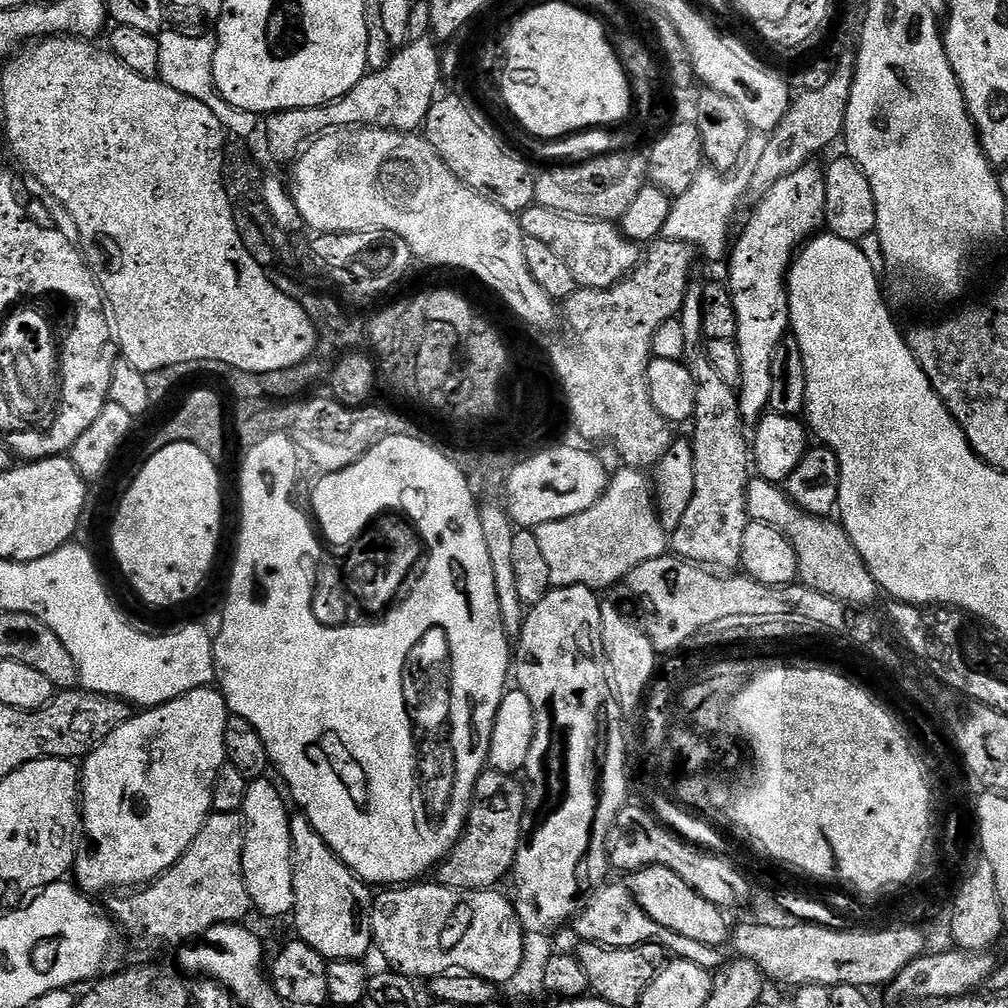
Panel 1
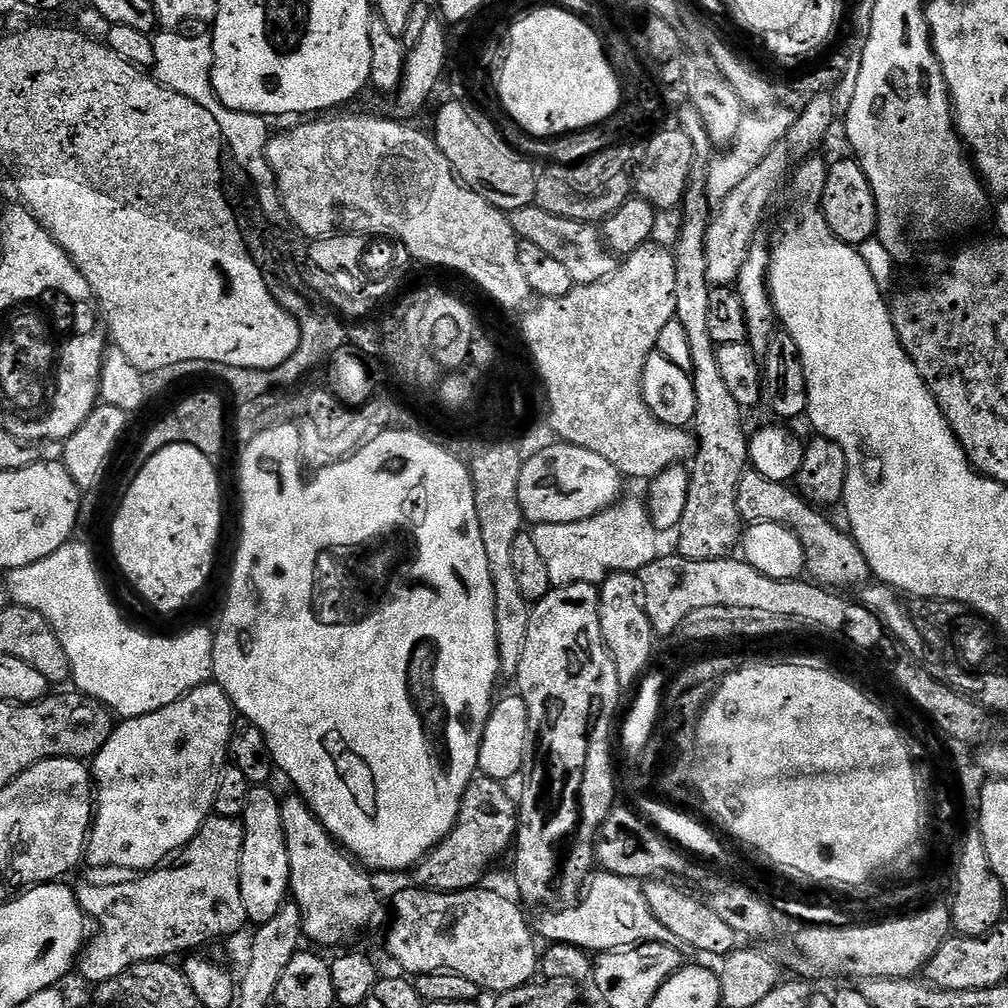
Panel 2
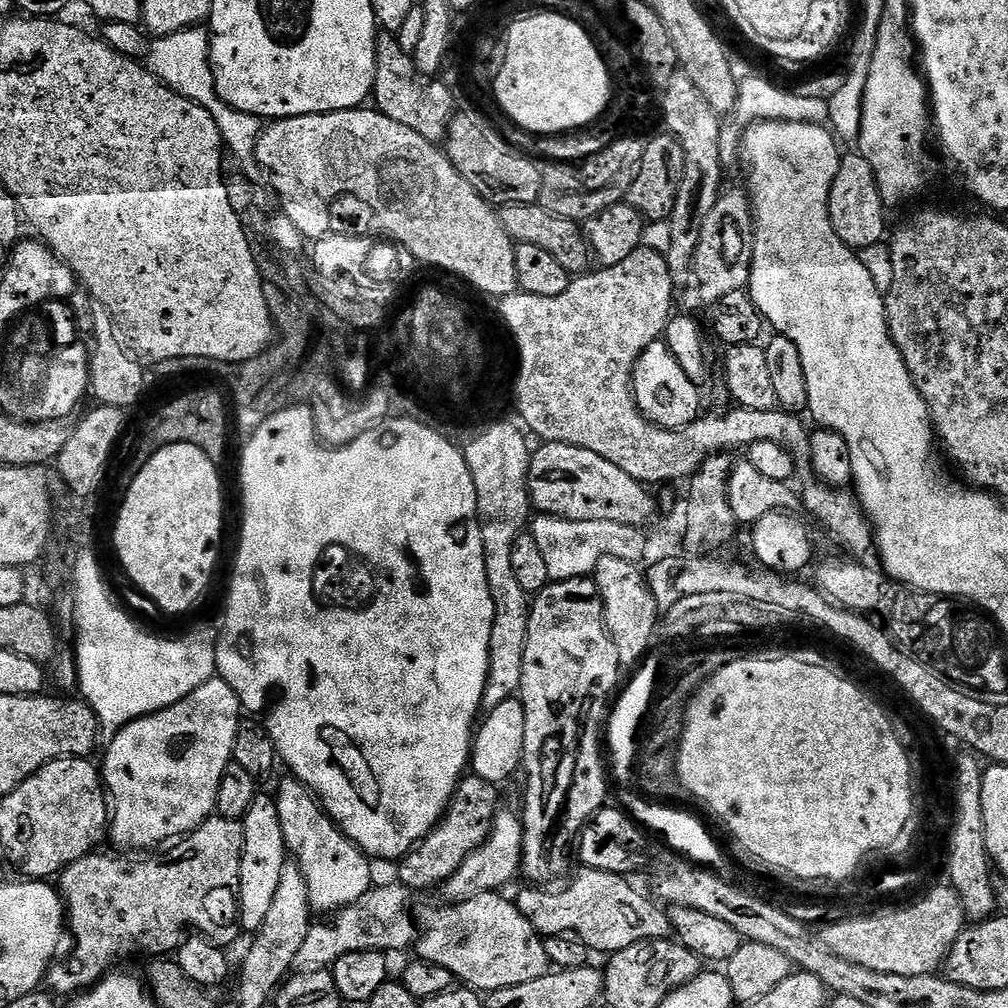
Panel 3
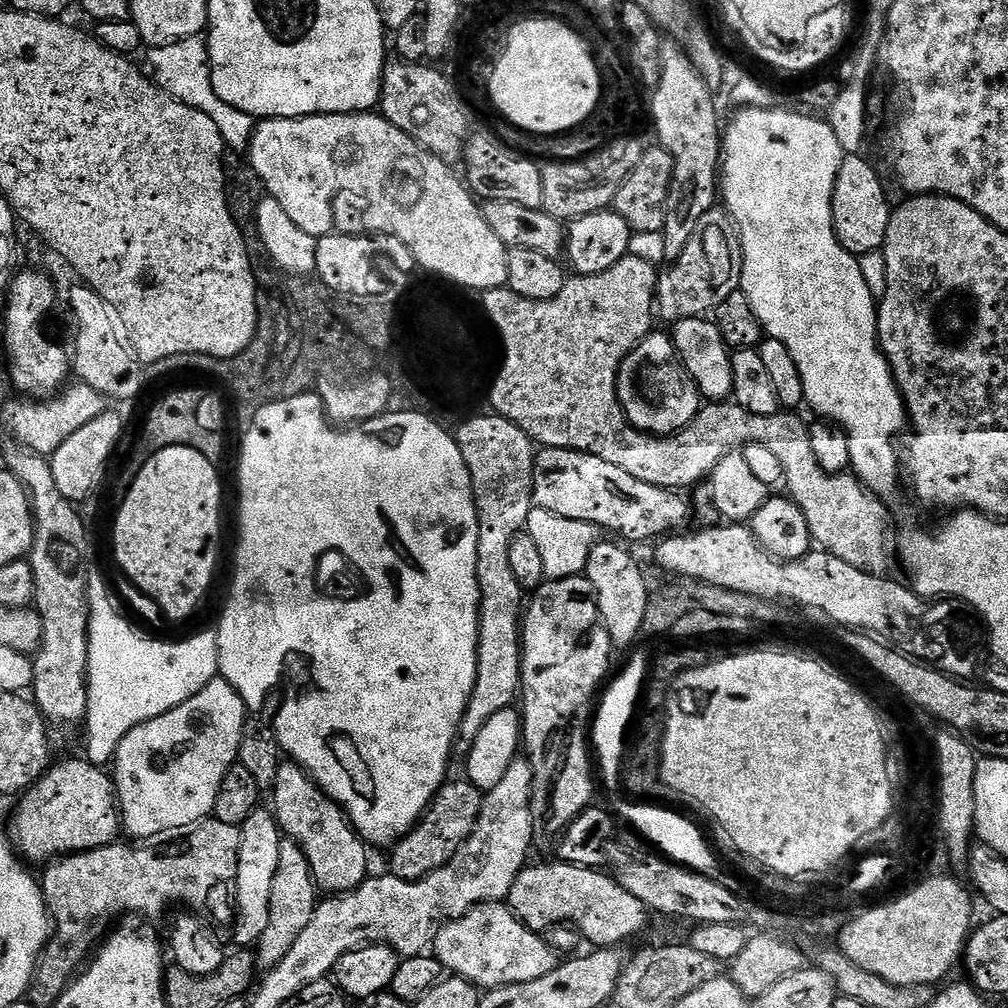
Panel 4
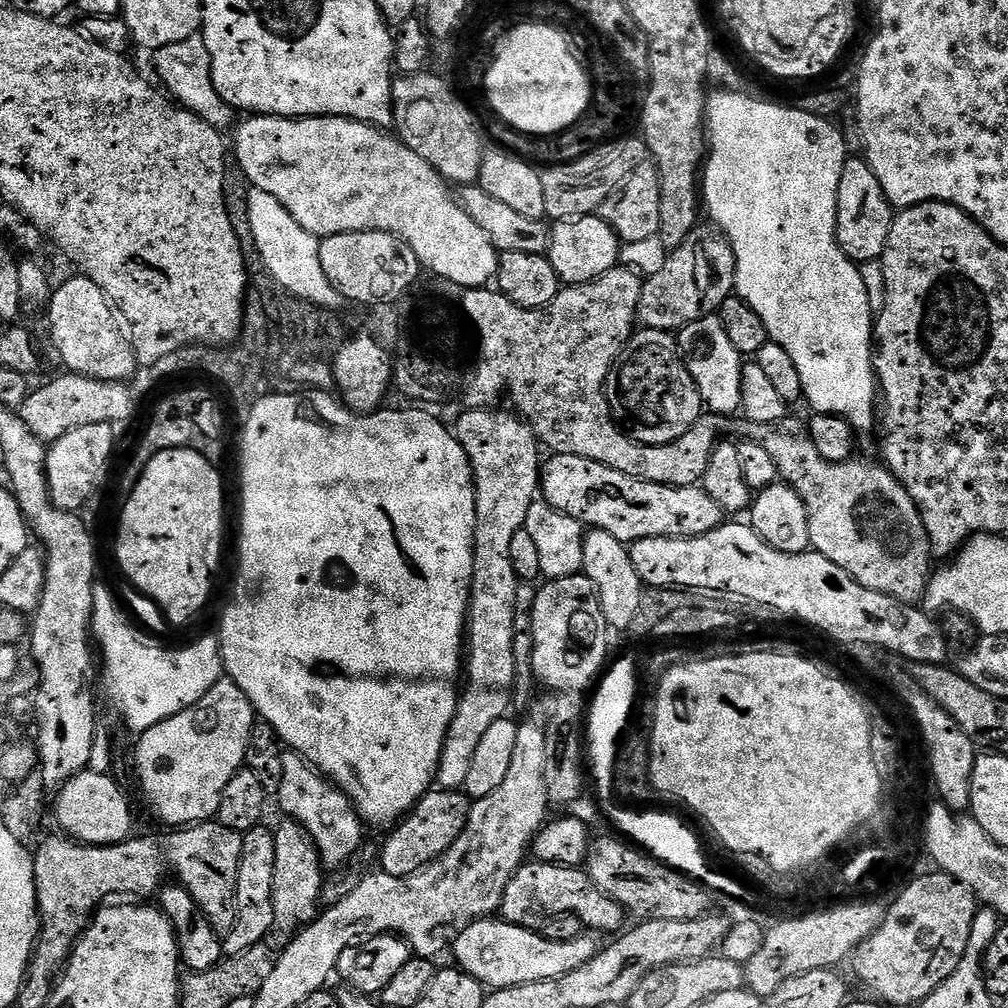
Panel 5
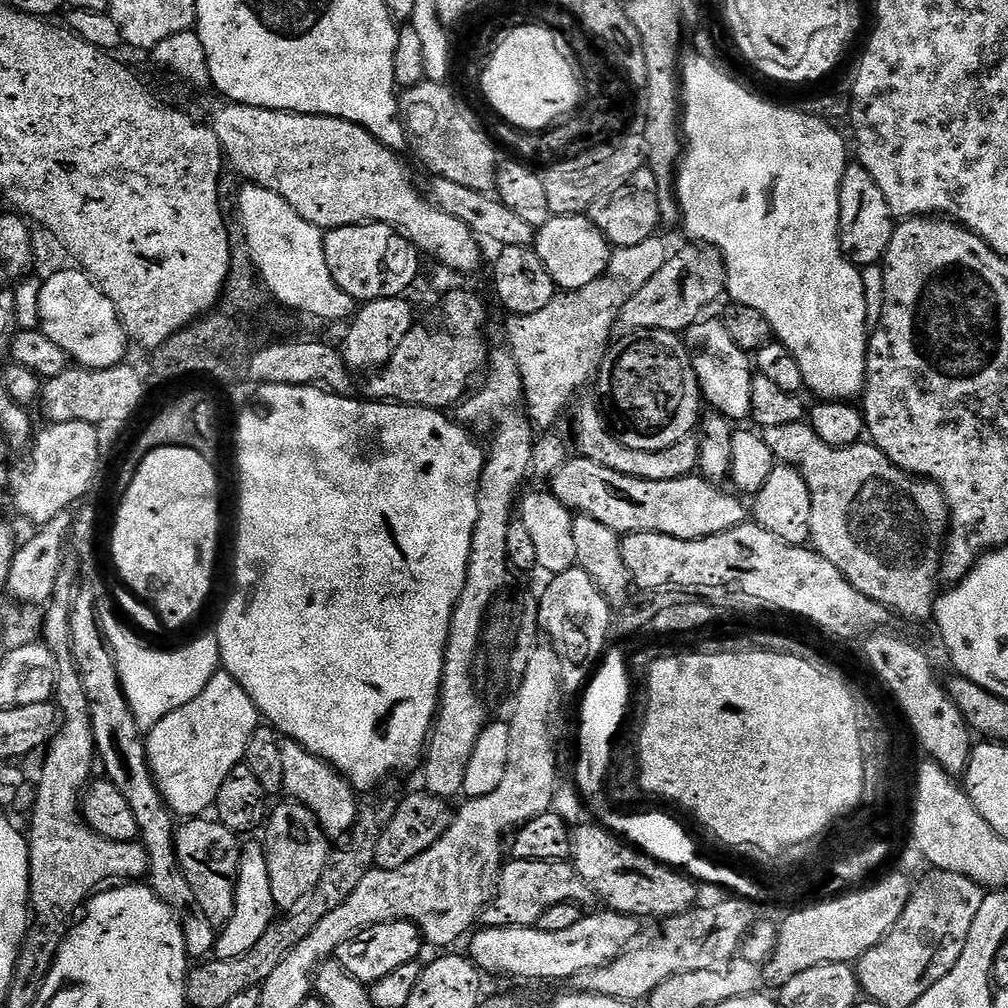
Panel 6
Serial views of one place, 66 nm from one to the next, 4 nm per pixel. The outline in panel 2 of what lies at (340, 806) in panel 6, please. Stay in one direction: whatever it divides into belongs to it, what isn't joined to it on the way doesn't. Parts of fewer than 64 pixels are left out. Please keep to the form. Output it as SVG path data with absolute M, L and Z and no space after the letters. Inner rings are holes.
M298 794L284 796L282 806L282 830L286 834L286 850L290 854L290 896L302 914L305 937L316 944L344 944L356 936L376 912L376 888L367 871L337 844L336 839L322 826L322 822L310 810L310 806Z

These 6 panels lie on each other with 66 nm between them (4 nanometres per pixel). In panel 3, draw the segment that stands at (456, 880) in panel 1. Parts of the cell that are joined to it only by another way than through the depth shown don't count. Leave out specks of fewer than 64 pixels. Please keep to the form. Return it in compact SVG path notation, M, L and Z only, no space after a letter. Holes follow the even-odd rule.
M468 774L461 779L460 785L452 795L452 801L444 811L440 823L424 837L412 851L407 852L399 861L399 883L413 893L424 892L427 888L443 885L462 866L462 862L478 845L484 844L492 833L492 823L501 807L497 785Z

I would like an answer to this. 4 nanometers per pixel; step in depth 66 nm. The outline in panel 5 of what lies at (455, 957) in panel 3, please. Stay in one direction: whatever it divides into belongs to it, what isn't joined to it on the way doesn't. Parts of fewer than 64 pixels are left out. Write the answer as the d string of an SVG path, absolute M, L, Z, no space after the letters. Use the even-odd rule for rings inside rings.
M481 918L474 921L452 945L451 955L456 955L455 963L468 972L481 984L489 989L509 988L510 986L522 986L526 982L542 982L546 978L558 978L570 970L576 970L590 958L594 958L598 951L597 937L592 934L583 934L569 941L551 941L541 935L539 931L530 928L519 928L508 924L503 918Z

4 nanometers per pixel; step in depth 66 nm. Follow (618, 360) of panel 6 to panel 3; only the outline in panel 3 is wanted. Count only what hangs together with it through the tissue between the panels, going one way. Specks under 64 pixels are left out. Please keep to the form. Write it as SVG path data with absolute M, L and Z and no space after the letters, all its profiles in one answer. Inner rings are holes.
M663 342L646 346L632 371L632 393L638 410L651 424L660 428L679 430L696 421L702 412L700 392L698 385L686 378L686 370L678 366L674 354Z

